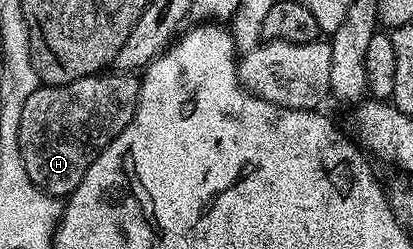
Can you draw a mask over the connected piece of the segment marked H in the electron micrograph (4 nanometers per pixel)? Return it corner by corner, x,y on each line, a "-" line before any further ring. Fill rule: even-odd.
113,70
66,84
41,84
23,106
17,135
27,174
47,194
68,197
91,162
132,122
140,103
141,82
131,72

